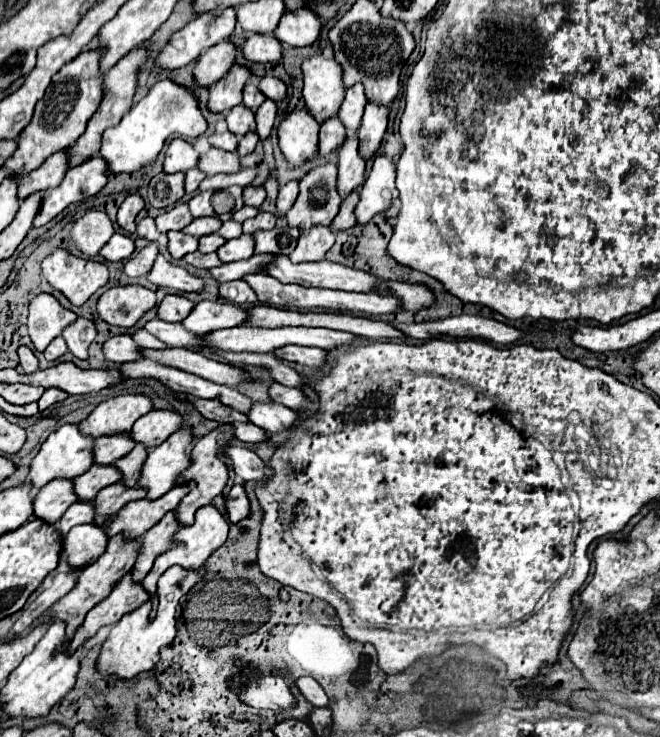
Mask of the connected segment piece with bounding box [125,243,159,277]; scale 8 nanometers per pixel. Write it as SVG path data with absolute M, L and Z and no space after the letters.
M149 243L143 251L139 251L137 255L133 255L127 263L125 263L125 273L129 277L141 277L141 275L147 275L155 257L157 257L159 249L155 243Z

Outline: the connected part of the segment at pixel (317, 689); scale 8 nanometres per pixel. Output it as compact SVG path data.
M299 677L297 687L307 697L307 701L311 701L315 707L327 707L329 705L327 693L323 691L323 687L313 677Z

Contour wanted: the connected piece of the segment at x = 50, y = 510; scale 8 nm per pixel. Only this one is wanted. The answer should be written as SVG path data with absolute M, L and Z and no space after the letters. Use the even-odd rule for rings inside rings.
M55 479L49 481L39 493L35 495L35 517L41 517L47 523L55 523L61 515L77 501L73 479Z

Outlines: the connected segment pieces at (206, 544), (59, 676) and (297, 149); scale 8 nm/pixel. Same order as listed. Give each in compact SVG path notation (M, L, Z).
M205 505L201 507L197 513L195 513L195 523L193 525L185 525L179 529L177 537L179 541L183 541L185 545L183 547L175 547L175 549L169 549L167 553L159 555L155 559L155 565L153 569L149 571L149 575L143 579L143 585L147 587L147 591L151 593L151 599L155 601L155 589L157 589L157 579L165 573L165 569L169 569L171 565L181 565L185 569L191 569L191 567L201 567L207 557L219 549L219 545L223 545L227 541L227 535L229 535L229 521L227 517L215 507L215 505Z
M53 621L49 631L45 633L45 637L21 661L21 665L9 675L9 679L3 687L1 705L11 717L47 715L49 709L75 687L85 645L77 647L77 651L73 651L73 653L69 653L69 645L71 645L71 639L65 639L65 623Z
M297 109L279 125L279 147L293 167L301 167L311 161L319 151L319 123L307 113Z

